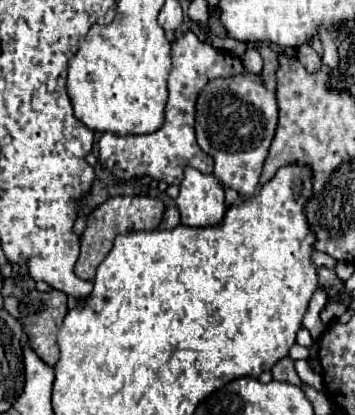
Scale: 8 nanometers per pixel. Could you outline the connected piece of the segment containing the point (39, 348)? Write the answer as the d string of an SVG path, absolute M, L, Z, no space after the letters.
M29 289L19 297L19 319L23 331L29 339L31 349L53 367L59 361L57 347L57 331L67 313L67 295L63 291L51 289L41 293L37 289Z

